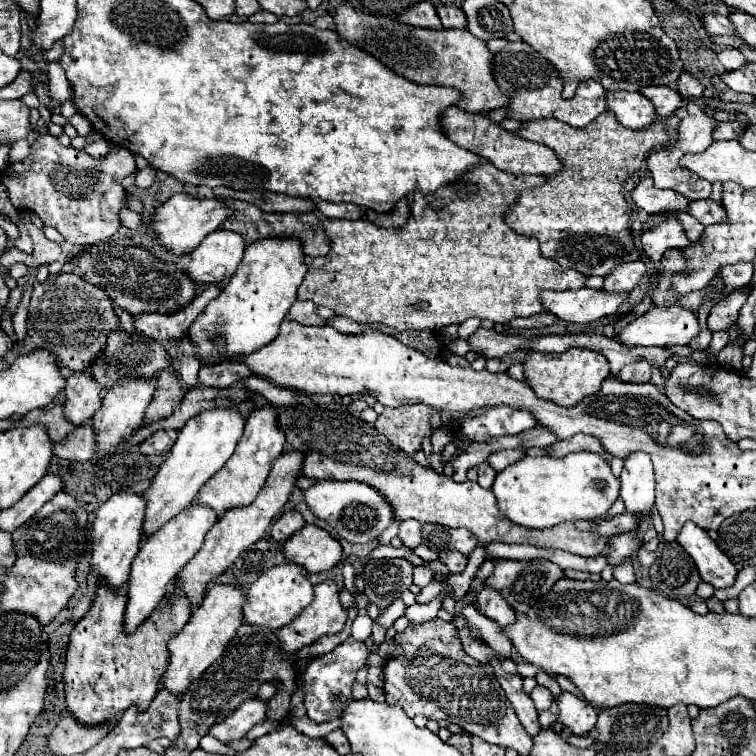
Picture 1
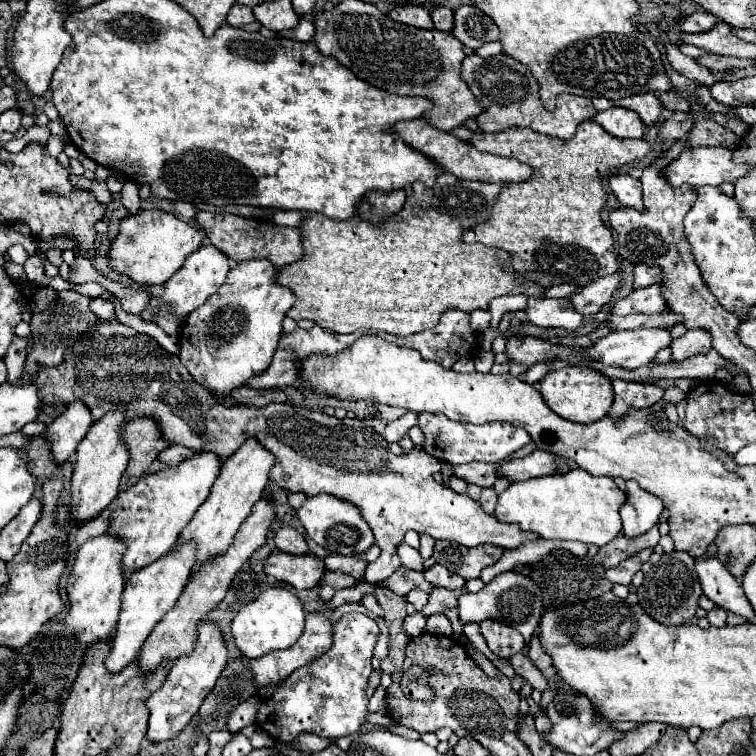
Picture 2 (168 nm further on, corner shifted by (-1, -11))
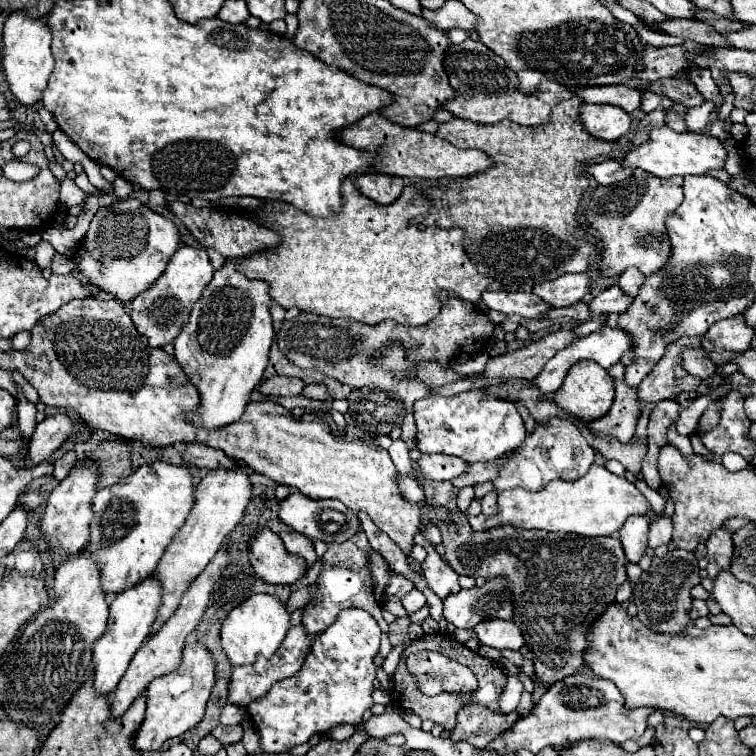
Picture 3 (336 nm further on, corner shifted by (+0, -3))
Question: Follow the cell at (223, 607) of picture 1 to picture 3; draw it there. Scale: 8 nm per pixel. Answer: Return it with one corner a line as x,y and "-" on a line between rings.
198,641
186,645
184,653
182,653
180,667
170,675
154,679
146,687
146,691
144,691
144,695
146,695
146,715
144,715
144,721
140,723
138,731
134,733
134,739
132,739
134,749
138,749
138,751
158,751
164,741
168,741
172,737
178,737
178,735
186,733
188,729
192,729
196,723
200,723
200,719
204,717
204,709
206,709
206,701
210,697
212,685
214,685
212,655

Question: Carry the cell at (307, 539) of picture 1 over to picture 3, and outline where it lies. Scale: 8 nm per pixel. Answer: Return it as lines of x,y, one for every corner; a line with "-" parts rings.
258,529
252,535
248,557
256,575
266,583
292,585
306,573
302,559
292,557
284,549
282,539
270,529

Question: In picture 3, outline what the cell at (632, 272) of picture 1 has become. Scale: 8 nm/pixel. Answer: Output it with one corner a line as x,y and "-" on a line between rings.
586,273
562,275
558,279
534,285
532,293
538,295
550,307
568,307
572,303
582,301
582,297
588,293
588,283
590,279

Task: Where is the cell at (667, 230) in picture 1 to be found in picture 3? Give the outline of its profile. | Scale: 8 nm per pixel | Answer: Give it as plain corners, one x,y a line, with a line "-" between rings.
630,267
618,277
618,287
622,289
624,295
634,297
638,293
638,287
642,285
642,279
644,279
644,275
636,267

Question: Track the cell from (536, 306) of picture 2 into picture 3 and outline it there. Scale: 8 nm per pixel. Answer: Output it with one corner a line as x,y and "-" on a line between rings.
484,291
482,301
488,309
500,311
504,315
520,315
526,319
538,319
548,311
546,303
538,299
534,293
510,293
510,291

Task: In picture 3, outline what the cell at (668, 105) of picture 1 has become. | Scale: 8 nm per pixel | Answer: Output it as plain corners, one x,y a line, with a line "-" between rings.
602,85
602,87
582,87
576,91
584,103
598,103
598,105
616,105
626,113
634,113
640,107
640,91
630,89
624,85

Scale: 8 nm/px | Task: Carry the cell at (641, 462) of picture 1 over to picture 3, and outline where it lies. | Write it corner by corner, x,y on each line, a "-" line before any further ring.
630,517
620,529
620,541
630,563
638,563
648,549
648,517

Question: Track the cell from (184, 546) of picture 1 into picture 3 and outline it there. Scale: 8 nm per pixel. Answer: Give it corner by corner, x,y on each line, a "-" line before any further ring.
148,577
142,583
138,583
136,587
132,587
132,591
122,591
112,599
106,631
92,647
94,689
98,695
110,695
116,689
118,681
122,679
122,675
128,669
130,659
140,649
140,645
146,641
146,637
150,635
150,627
152,627
152,623
156,619
156,611
160,607
160,597
162,597
160,583
152,577

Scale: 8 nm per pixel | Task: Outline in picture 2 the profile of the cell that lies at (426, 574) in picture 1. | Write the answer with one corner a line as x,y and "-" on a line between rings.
415,589
415,591
411,591
411,593
407,595
407,601
409,601
409,603
413,603
417,611
421,611
421,609
427,605
427,593
425,593
425,591

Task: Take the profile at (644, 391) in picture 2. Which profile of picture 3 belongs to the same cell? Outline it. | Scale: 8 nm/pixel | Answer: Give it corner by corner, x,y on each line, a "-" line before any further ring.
616,381
616,399
612,409
596,421
586,423
598,437
614,437
620,443
630,443
638,421
638,395
636,389
626,387
624,381

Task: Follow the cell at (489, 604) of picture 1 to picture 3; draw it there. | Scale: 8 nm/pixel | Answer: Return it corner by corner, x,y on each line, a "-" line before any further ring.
490,619
486,623
478,623
476,633
482,645
490,645
500,651
502,649
520,649
524,645
524,637
514,621

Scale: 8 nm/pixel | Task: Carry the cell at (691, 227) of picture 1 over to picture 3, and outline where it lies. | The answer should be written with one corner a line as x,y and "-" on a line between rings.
634,169
634,177
614,185
598,185
590,193
590,203
584,209
584,225
598,233
602,243
600,271
616,277
628,267
638,267
644,275
664,267
670,257
670,241
666,241
664,219
682,203
682,177
660,179
642,169

